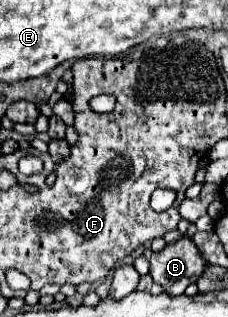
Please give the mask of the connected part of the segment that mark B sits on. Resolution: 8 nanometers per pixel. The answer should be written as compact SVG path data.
M181 236L177 242L167 244L161 252L155 252L149 262L151 278L171 296L183 294L189 284L197 282L209 264L195 242L187 236Z

